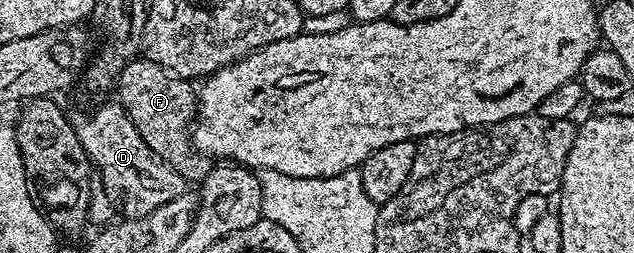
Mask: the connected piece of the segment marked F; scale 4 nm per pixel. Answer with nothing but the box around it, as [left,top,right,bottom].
[117,57,212,181]

